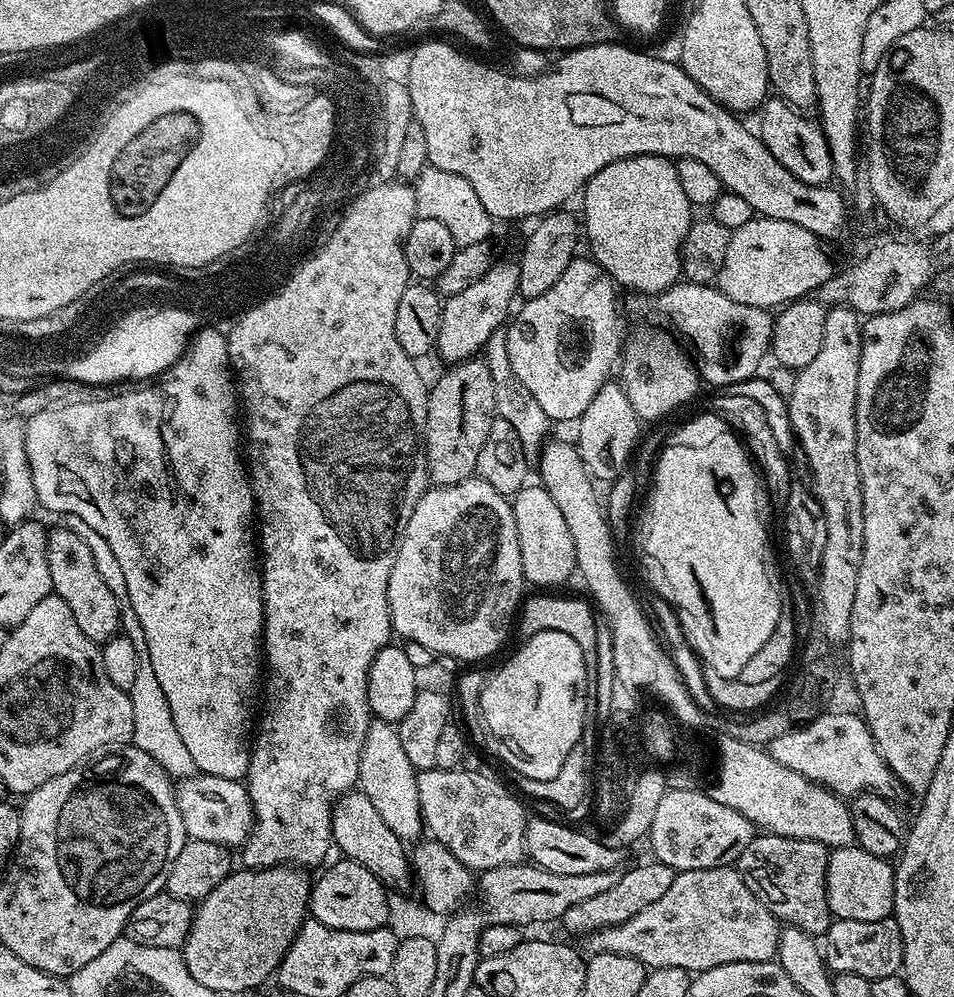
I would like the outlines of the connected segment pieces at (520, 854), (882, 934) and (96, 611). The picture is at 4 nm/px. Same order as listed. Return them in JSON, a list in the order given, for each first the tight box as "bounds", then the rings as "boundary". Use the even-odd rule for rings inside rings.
[{"bounds":[416,767,529,873],"boundary":[[[434,767],[416,773],[418,802],[422,810],[424,827],[430,833],[431,839],[446,846],[446,850],[450,850],[450,854],[454,854],[454,858],[458,858],[458,862],[462,862],[477,873],[498,866],[521,863],[526,856],[524,839],[529,817],[524,816],[523,806],[515,800],[517,797],[511,791],[509,791],[510,793],[504,792],[503,786],[495,778],[496,776],[492,774],[483,776],[480,773],[465,772],[460,768],[442,770]]]},{"bounds":[822,918,904,980],"boundary":[[[895,918],[878,922],[854,922],[833,919],[828,931],[822,937],[824,963],[833,973],[862,974],[867,980],[895,976],[904,966],[902,934]]]},{"bounds":[46,526,121,646],"boundary":[[[63,526],[49,531],[46,562],[49,563],[52,591],[66,606],[70,606],[70,614],[74,614],[74,622],[78,622],[82,634],[90,638],[98,646],[103,646],[109,638],[121,631],[120,607],[114,602],[114,594],[110,594],[110,586],[106,586],[102,574],[98,574],[98,565],[94,562],[94,554],[86,547],[86,542],[74,534],[74,530]]]}]

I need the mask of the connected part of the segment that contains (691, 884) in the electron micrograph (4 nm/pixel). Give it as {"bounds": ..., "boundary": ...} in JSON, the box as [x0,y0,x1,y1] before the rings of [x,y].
{"bounds":[582,866,781,974],"boundary":[[[729,866],[676,873],[674,882],[670,882],[670,890],[666,890],[662,898],[657,898],[651,906],[646,906],[646,910],[638,910],[634,918],[626,918],[626,922],[618,926],[588,933],[583,937],[582,944],[585,948],[583,951],[588,954],[626,954],[640,960],[649,969],[678,966],[687,972],[699,974],[714,966],[726,966],[730,962],[775,961],[781,927],[781,921],[753,894],[750,886],[742,882],[735,867]]]}

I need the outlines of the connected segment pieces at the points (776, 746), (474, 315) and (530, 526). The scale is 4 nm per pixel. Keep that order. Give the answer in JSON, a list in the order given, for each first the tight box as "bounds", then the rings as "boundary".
[{"bounds":[766,711,902,801],"boundary":[[[825,711],[814,722],[796,728],[790,734],[782,734],[782,738],[774,738],[766,751],[782,766],[797,771],[816,784],[824,785],[841,798],[873,792],[895,801],[896,795],[902,792],[901,782],[882,758],[863,715],[855,711],[832,711]]]},{"bounds":[434,262,519,366],"boundary":[[[496,262],[493,263],[490,270],[486,270],[486,274],[482,274],[482,278],[478,278],[478,282],[474,282],[474,286],[466,286],[466,290],[462,290],[462,294],[454,294],[453,296],[447,297],[447,299],[443,301],[440,310],[440,325],[438,326],[438,338],[436,339],[434,349],[435,355],[440,355],[441,358],[445,360],[443,363],[448,366],[459,364],[461,360],[473,359],[473,357],[479,353],[476,351],[478,351],[500,327],[500,331],[505,327],[506,321],[513,311],[512,299],[517,299],[519,286],[519,267],[517,267],[515,263],[500,264],[500,262]]]},{"bounds":[510,482,577,590],"boundary":[[[532,482],[520,489],[515,496],[511,497],[510,503],[514,522],[518,530],[518,550],[522,550],[522,570],[525,581],[529,585],[537,584],[537,589],[552,590],[555,584],[564,584],[571,578],[572,572],[577,571],[577,553],[574,550],[574,538],[570,538],[570,529],[566,526],[566,518],[562,518],[562,510],[554,503],[554,498],[539,483]]]}]

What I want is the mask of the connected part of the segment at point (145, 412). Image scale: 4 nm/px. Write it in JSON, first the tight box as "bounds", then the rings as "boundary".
{"bounds":[25,327,264,781],"boundary":[[[201,327],[191,337],[181,356],[155,382],[149,382],[146,390],[134,390],[134,394],[122,394],[102,402],[82,402],[29,415],[26,420],[25,450],[39,507],[49,508],[57,514],[78,514],[78,518],[83,518],[92,529],[102,534],[102,538],[106,538],[114,558],[118,558],[122,565],[126,590],[130,590],[130,606],[134,606],[134,614],[138,614],[138,622],[142,622],[142,634],[146,634],[150,666],[154,666],[154,674],[166,693],[166,702],[170,702],[174,726],[178,726],[178,734],[186,745],[186,751],[190,758],[194,758],[197,773],[243,781],[248,774],[250,737],[254,732],[254,713],[258,708],[258,693],[262,688],[264,586],[262,572],[258,567],[258,540],[254,535],[254,525],[258,520],[256,498],[252,495],[252,482],[242,455],[238,388],[234,383],[232,363],[228,357],[228,338],[218,328]]]}

